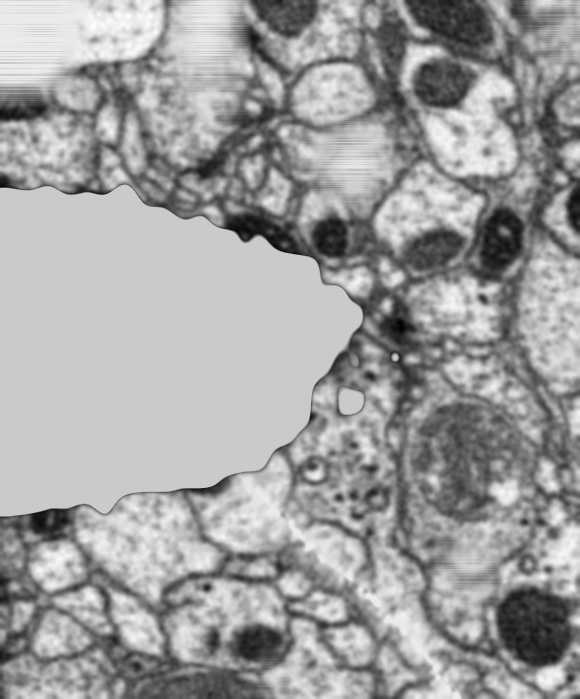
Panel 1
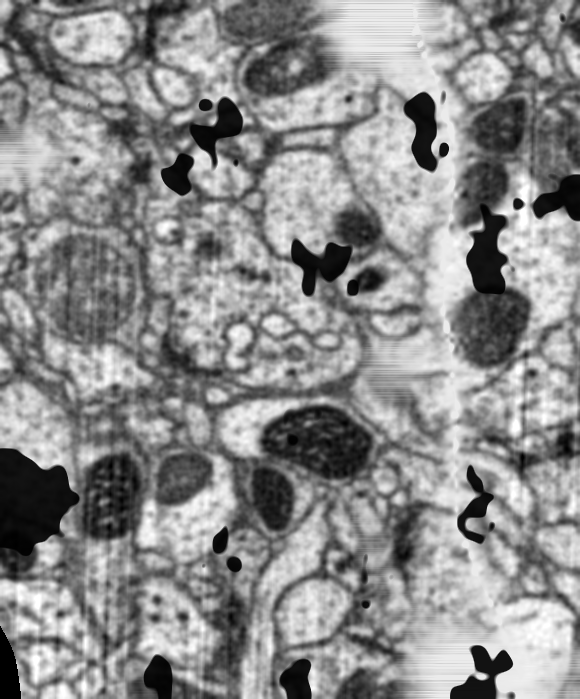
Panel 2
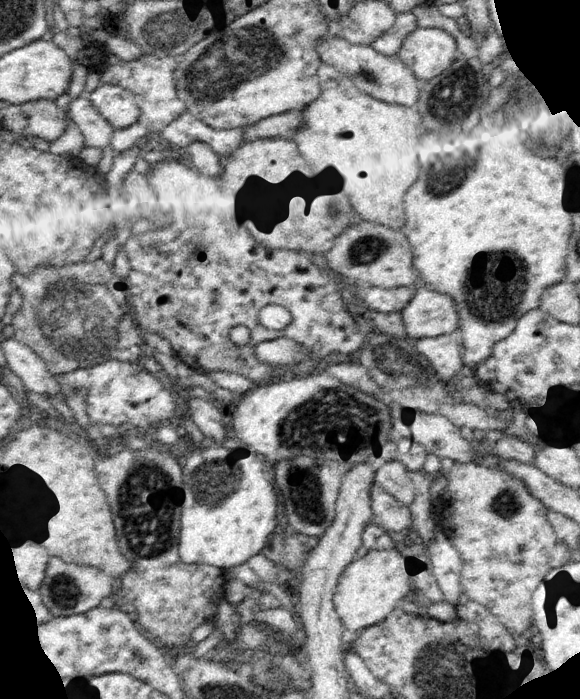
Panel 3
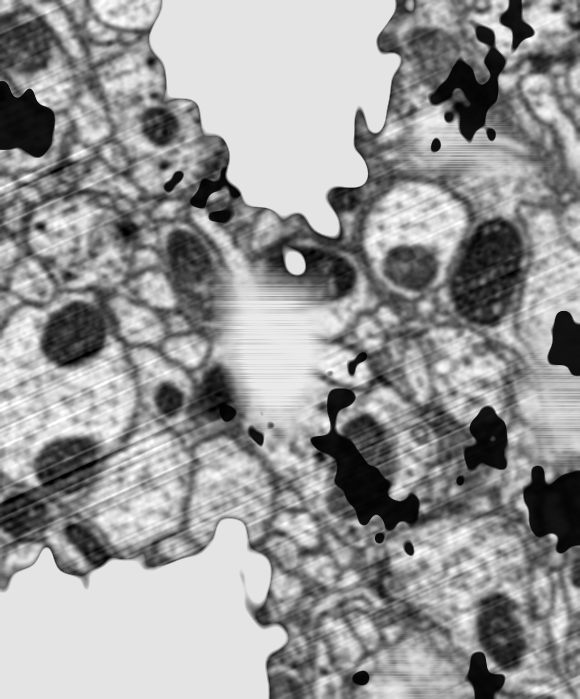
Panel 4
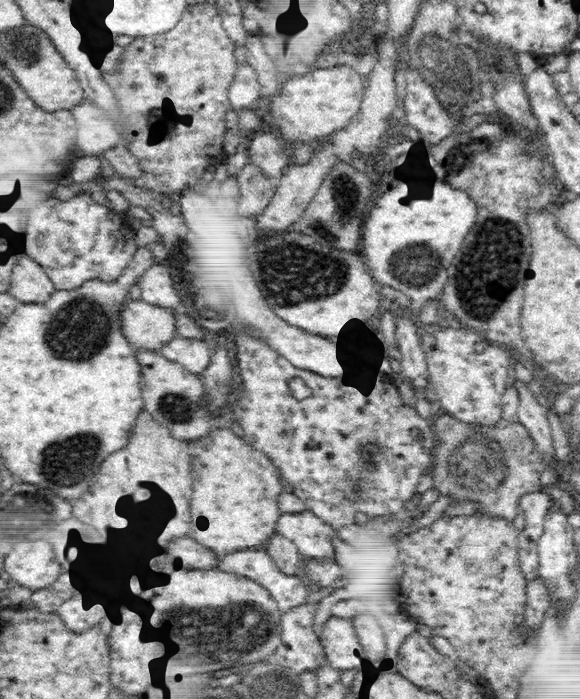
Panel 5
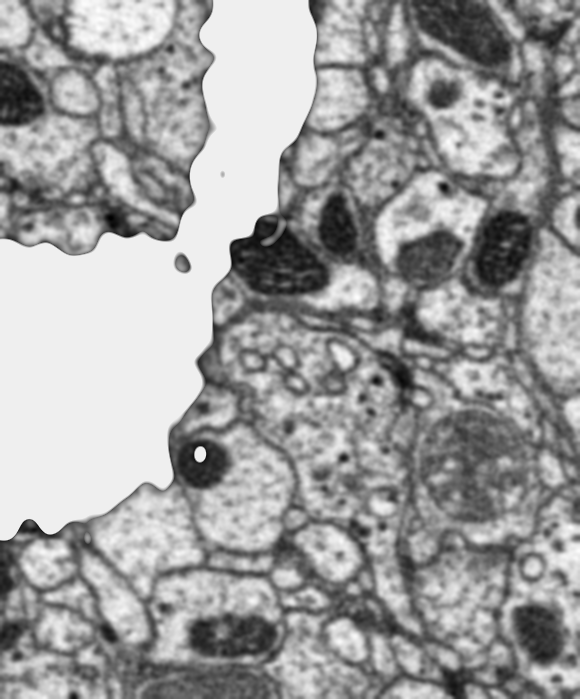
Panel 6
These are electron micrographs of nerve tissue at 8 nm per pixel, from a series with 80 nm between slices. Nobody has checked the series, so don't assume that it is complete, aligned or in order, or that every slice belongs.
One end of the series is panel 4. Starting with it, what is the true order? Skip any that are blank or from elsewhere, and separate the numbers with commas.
4, 5, 3, 2, 6, 1

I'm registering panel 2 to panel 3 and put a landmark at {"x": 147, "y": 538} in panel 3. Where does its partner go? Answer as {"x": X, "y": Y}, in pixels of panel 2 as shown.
{"x": 108, "y": 515}

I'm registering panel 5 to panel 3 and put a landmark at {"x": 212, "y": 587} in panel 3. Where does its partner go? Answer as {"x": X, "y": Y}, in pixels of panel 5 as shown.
{"x": 465, "y": 166}

